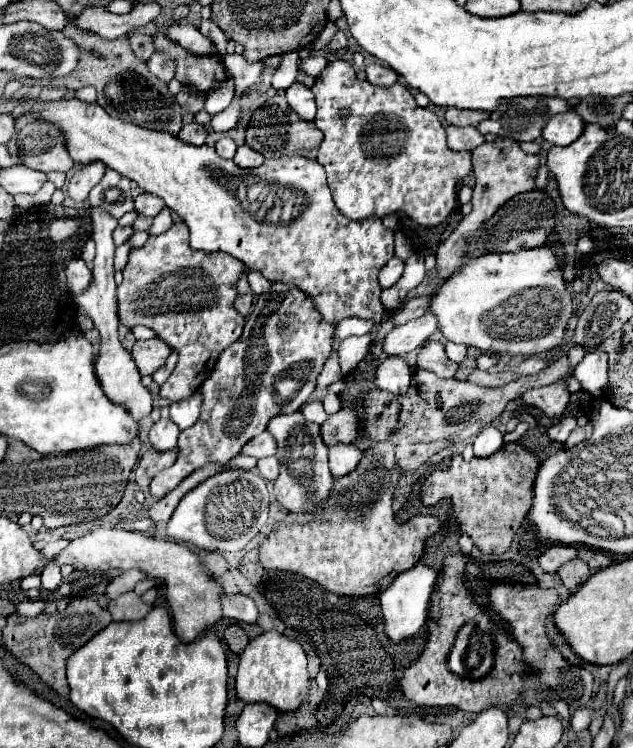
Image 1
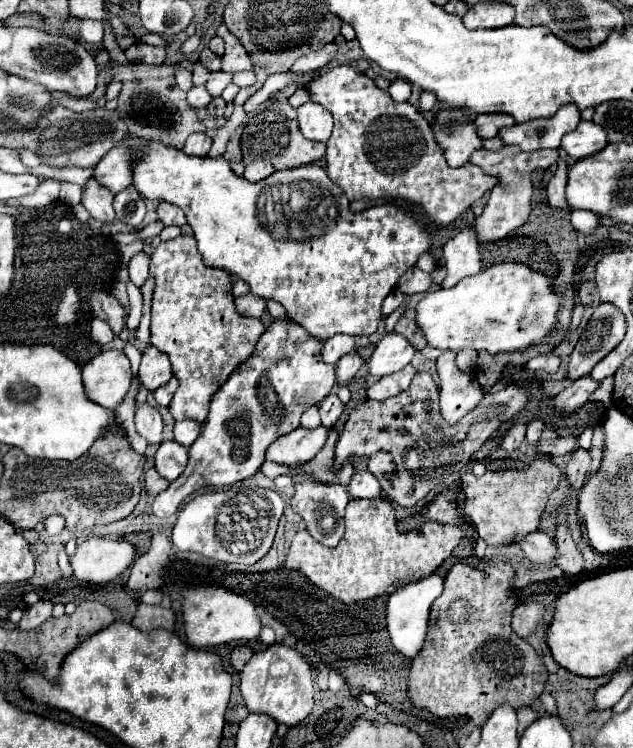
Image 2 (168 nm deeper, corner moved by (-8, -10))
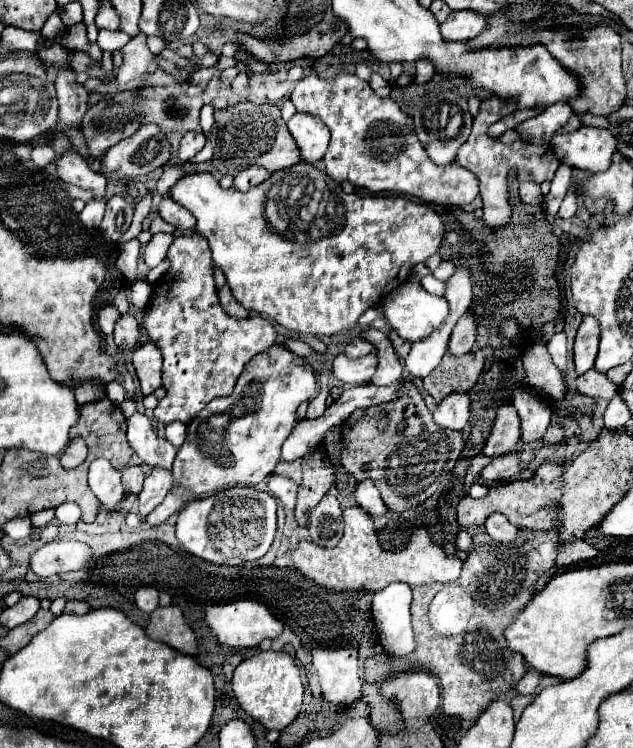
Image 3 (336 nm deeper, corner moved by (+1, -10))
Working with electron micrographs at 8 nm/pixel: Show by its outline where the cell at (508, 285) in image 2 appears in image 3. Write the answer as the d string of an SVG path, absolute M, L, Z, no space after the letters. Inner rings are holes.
M404 283L404 285L396 287L390 295L384 297L382 311L384 311L384 317L390 323L390 327L402 339L414 343L414 341L430 335L430 331L434 331L438 325L442 325L442 321L448 315L448 303L444 297L438 297L438 295L424 291L420 283Z

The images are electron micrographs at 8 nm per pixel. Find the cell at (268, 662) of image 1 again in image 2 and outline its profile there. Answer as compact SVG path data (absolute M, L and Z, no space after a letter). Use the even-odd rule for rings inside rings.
M273 643L267 649L255 653L241 671L241 695L245 699L247 709L251 713L271 715L277 723L285 723L289 727L301 723L311 713L313 693L315 681L311 665L297 649L287 647L283 643Z

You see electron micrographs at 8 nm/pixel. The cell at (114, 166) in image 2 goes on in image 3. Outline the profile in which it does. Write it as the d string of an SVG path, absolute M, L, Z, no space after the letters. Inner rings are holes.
M142 125L130 139L114 145L102 157L104 175L108 179L138 177L162 169L170 161L170 141L158 125Z

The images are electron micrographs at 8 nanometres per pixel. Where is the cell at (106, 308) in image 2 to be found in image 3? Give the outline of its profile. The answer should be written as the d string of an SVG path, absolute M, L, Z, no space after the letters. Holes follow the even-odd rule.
M122 315L122 319L118 319L116 329L114 329L114 341L122 351L130 351L140 343L142 337L142 327L140 323L132 317L132 315Z

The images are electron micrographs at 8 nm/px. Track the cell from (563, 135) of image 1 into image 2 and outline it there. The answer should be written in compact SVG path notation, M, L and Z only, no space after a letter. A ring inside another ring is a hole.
M581 121L575 131L563 135L561 147L573 159L581 159L601 151L607 145L607 135L603 127L593 121Z

